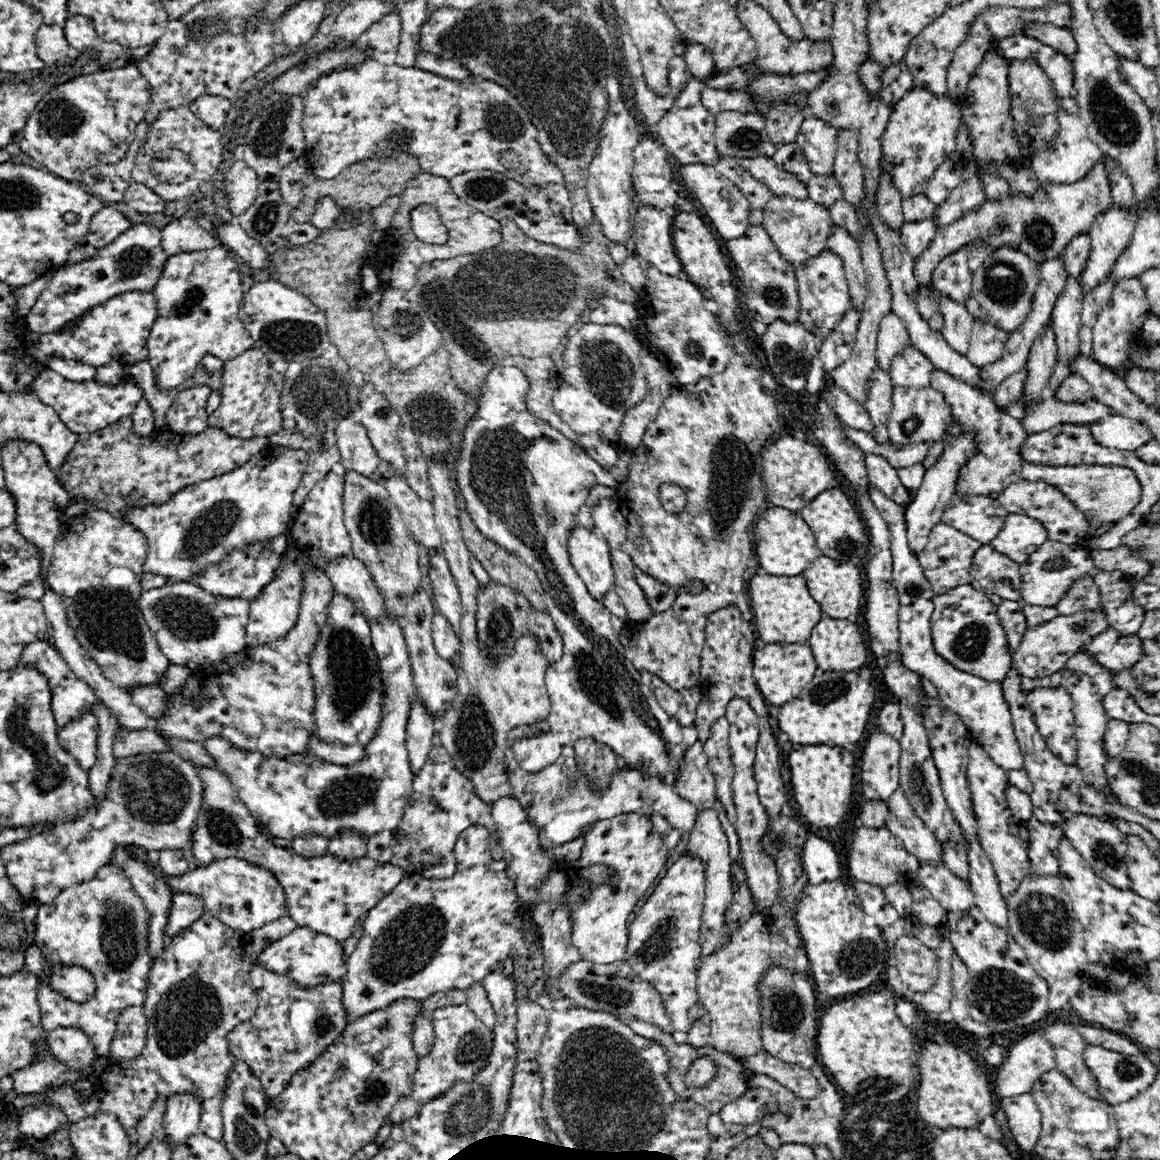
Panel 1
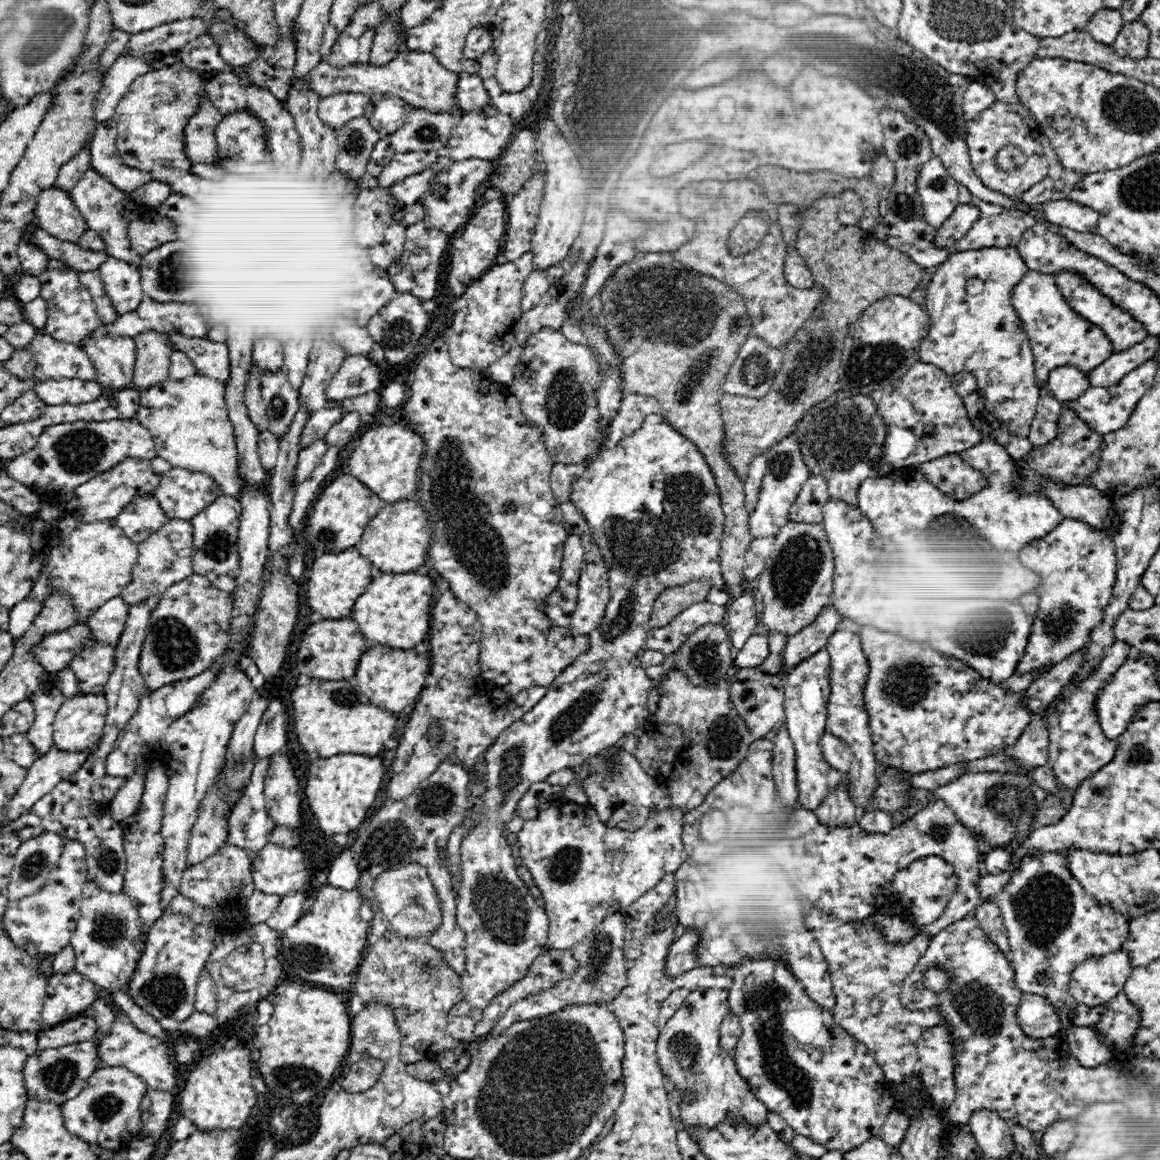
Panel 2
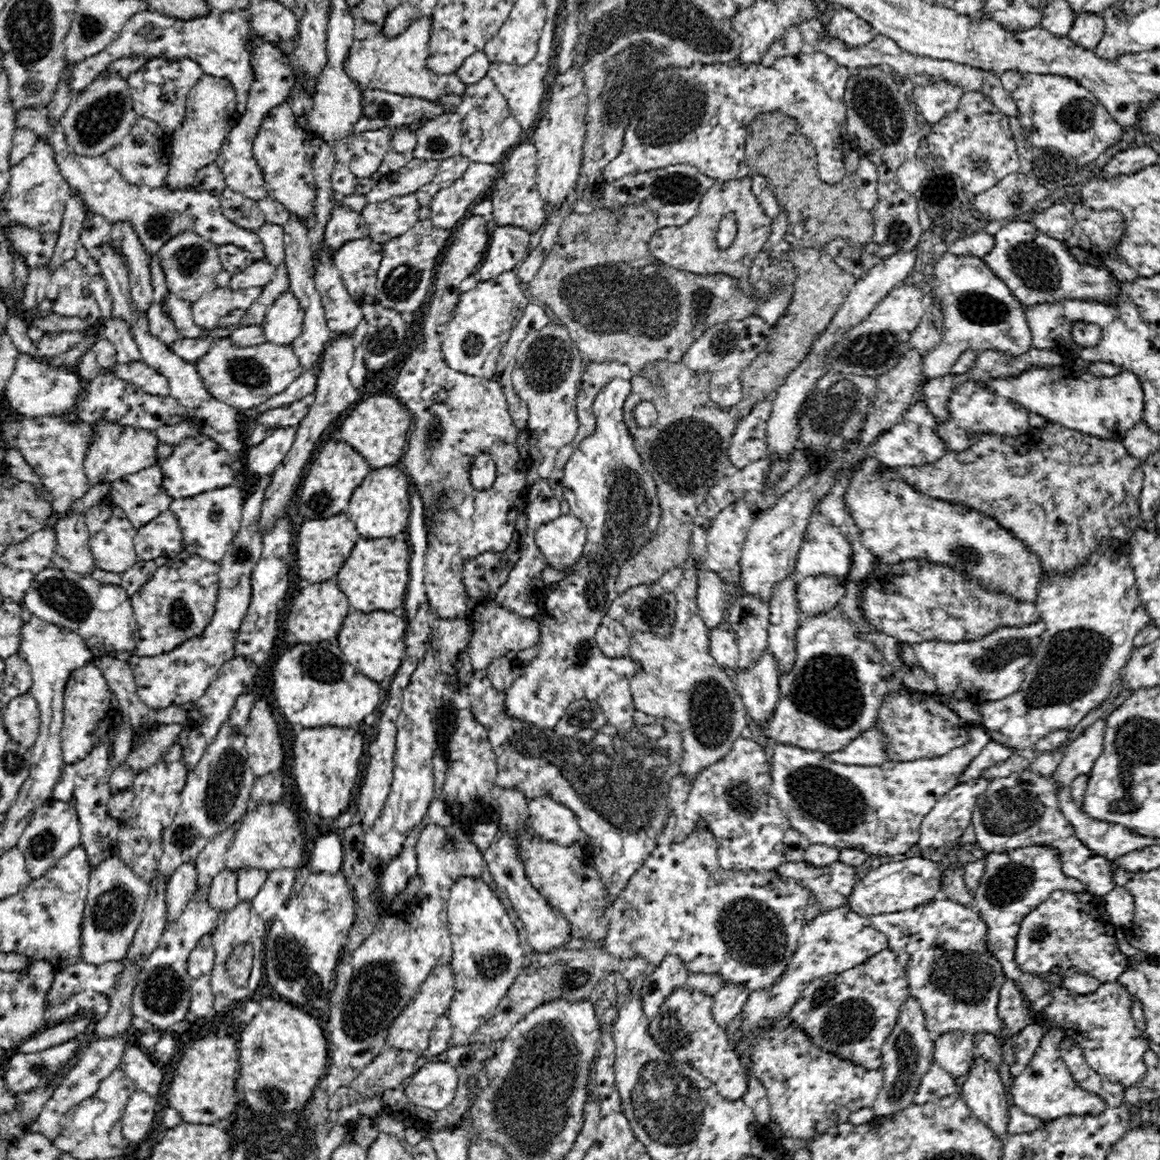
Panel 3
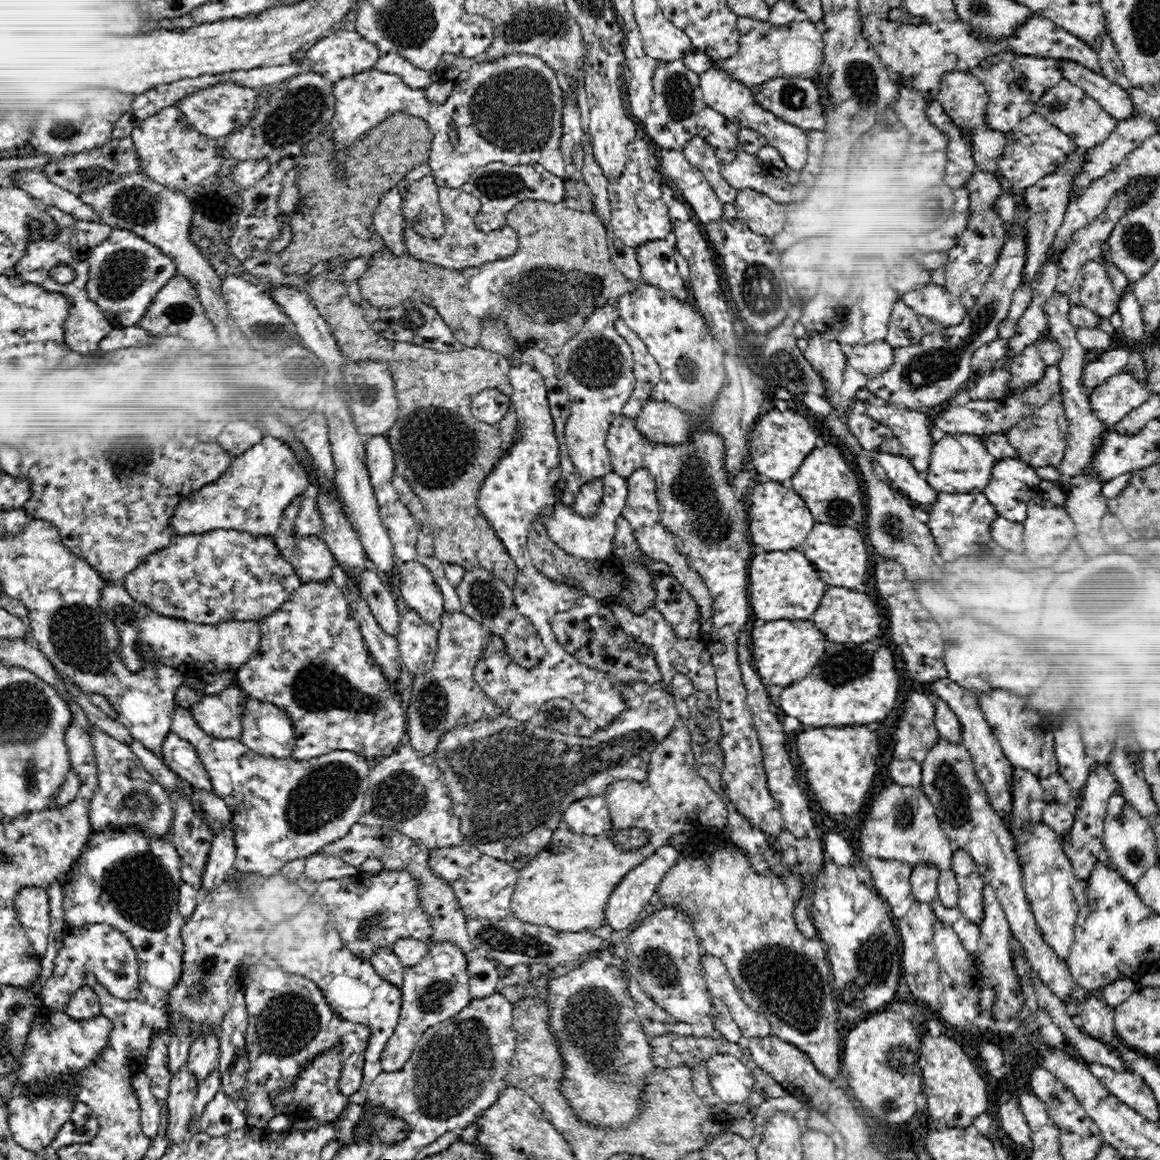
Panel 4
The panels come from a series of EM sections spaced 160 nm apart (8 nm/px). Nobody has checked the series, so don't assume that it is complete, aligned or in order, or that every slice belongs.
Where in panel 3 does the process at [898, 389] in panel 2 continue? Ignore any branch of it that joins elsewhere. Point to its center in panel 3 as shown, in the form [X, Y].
[911, 444]

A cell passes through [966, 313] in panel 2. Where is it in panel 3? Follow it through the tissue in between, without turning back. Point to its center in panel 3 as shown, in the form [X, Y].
[982, 314]

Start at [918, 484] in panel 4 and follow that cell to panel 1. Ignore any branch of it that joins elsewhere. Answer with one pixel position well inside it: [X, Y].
[881, 474]

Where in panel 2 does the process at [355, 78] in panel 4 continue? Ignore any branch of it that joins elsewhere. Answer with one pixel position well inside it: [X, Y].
[825, 123]

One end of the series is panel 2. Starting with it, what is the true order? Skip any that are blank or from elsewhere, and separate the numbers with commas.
2, 1, 3, 4

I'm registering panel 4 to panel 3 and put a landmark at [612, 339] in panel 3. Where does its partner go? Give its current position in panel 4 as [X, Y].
[527, 337]

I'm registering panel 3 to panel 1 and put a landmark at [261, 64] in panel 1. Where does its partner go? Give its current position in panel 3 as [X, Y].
[897, 60]

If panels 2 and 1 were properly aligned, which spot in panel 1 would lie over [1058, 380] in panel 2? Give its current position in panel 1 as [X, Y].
[117, 383]

